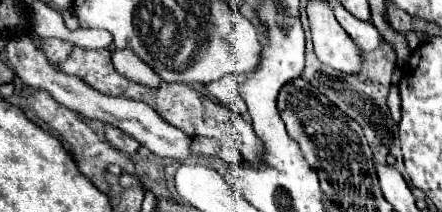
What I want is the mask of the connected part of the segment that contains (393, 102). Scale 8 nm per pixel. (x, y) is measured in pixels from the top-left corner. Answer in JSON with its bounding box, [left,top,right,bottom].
[387,84,402,123]

